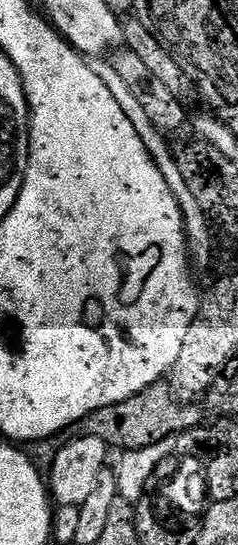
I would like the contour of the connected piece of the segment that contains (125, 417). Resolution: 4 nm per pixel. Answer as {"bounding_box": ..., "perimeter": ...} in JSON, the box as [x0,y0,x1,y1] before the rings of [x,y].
{"bounding_box":[26,381,202,472],"perimeter":[[[163,381],[150,384],[142,392],[130,396],[113,406],[98,408],[90,412],[82,420],[78,420],[73,426],[68,426],[62,432],[54,436],[44,438],[40,442],[29,442],[26,446],[28,459],[36,465],[36,469],[41,472],[51,471],[54,460],[62,448],[66,448],[68,442],[75,438],[93,438],[102,440],[110,448],[117,446],[117,451],[141,450],[150,448],[150,444],[158,444],[162,440],[183,434],[185,430],[191,430],[194,426],[201,425],[202,418],[196,408],[185,408],[176,401],[171,389],[166,388]]]}

